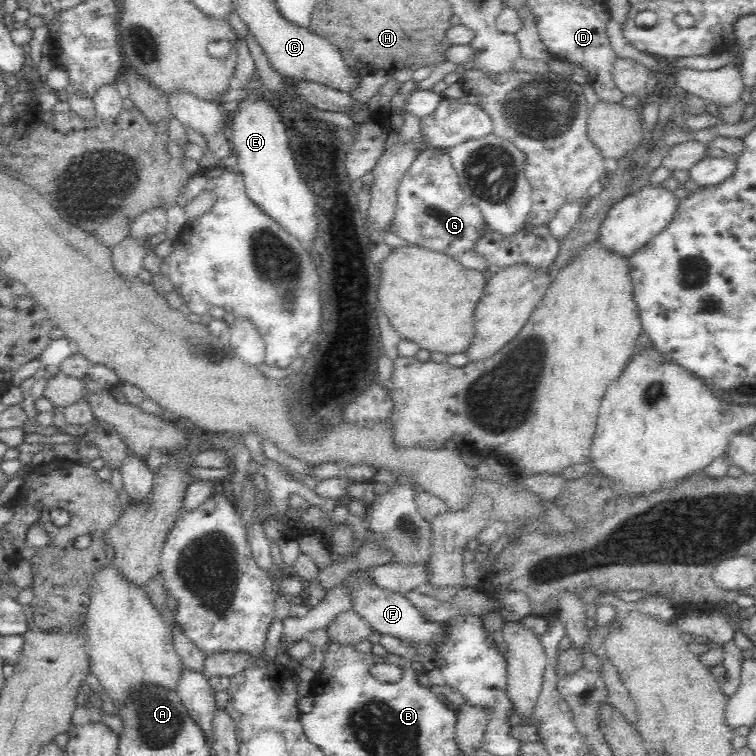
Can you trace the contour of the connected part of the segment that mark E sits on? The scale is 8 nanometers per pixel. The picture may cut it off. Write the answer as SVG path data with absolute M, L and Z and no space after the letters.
M254 69L249 76L249 79L240 86L243 89L244 98L236 103L232 110L232 122L228 123L228 135L231 141L232 154L237 157L239 172L243 176L246 193L252 201L260 205L260 209L266 211L266 214L286 227L296 239L300 239L304 243L304 247L309 250L309 242L316 230L316 218L314 218L314 198L308 192L306 184L300 180L298 170L294 166L294 158L290 154L290 144L288 144L288 134L286 134L285 121L282 118L282 113L278 110L278 106L274 104L275 100L268 98L270 92L266 88L266 84L262 82L260 72Z

